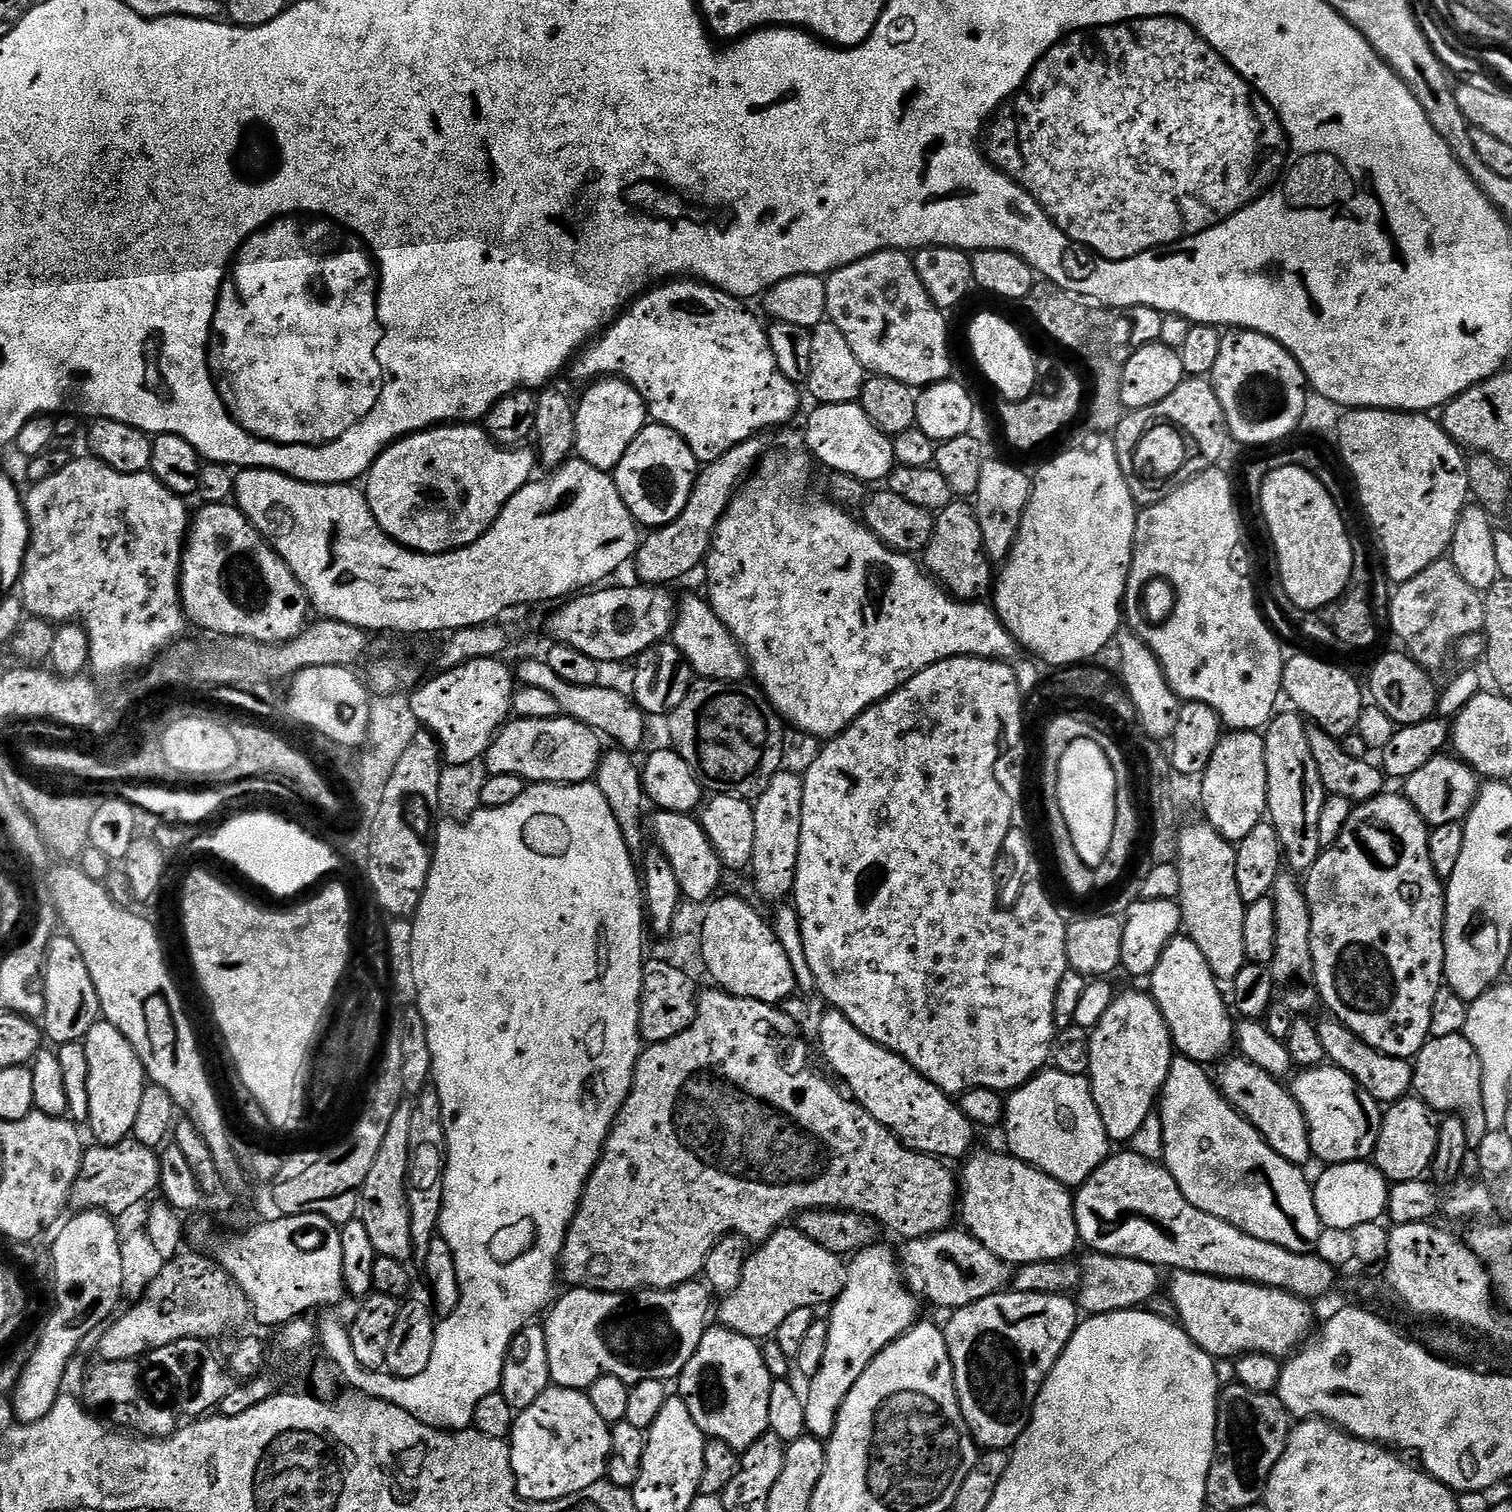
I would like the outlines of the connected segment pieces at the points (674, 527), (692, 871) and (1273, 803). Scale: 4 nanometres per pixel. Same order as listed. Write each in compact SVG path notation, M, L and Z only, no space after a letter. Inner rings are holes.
M758 435L751 436L746 442L738 442L733 448L726 450L722 458L714 458L714 462L703 465L697 471L686 510L682 510L682 514L665 528L649 531L641 539L634 557L637 581L640 584L672 586L675 580L690 575L699 564L701 567L705 563L708 549L712 546L712 535L716 533L716 527L727 510L728 503L745 477L761 463L765 455L763 452L767 450L768 444L764 439L763 435Z
M653 811L652 824L650 816L650 836L654 839L655 847L666 854L674 875L678 878L681 897L685 901L693 900L701 906L707 905L721 891L720 879L726 876L726 869L710 838L704 833L699 819L687 812L661 812Z
M1287 711L1273 715L1262 732L1268 787L1266 816L1280 839L1283 863L1289 864L1293 873L1306 874L1322 851L1318 838L1318 818L1322 818L1326 793L1318 766L1314 766L1314 754L1310 754L1305 721L1295 711Z

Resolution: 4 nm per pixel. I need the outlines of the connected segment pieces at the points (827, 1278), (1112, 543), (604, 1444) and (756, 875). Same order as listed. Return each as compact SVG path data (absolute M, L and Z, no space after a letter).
M795 1226L779 1228L757 1248L760 1249L749 1255L742 1270L738 1290L719 1301L719 1323L725 1328L760 1342L775 1337L778 1326L782 1326L794 1310L816 1310L819 1304L831 1305L844 1289L845 1261L830 1254L830 1250L822 1250L818 1242L810 1242Z
M1104 438L1093 452L1087 452L1084 448L1072 448L1061 456L1056 456L1040 473L1035 473L1032 482L1030 502L1024 511L1024 517L1020 523L1020 529L1016 535L1016 541L1012 543L1012 550L1007 560L1003 561L1001 570L994 580L994 607L996 616L1006 626L1006 630L1016 639L1017 645L1024 648L1041 665L1053 664L1053 669L1067 668L1073 664L1092 662L1095 655L1104 647L1115 641L1117 632L1122 628L1122 609L1124 606L1124 591L1128 585L1128 571L1132 565L1132 543L1136 537L1136 517L1138 506L1132 501L1130 490L1126 486L1126 478L1120 469L1120 463L1116 457L1116 445L1111 439Z
M548 1387L534 1406L519 1409L512 1421L510 1462L516 1493L524 1500L550 1502L594 1486L605 1479L611 1441L611 1427L594 1410L587 1391Z
M781 770L763 785L754 800L754 854L750 865L756 892L764 900L784 902L791 897L798 846L802 834L802 790L804 781L787 770Z

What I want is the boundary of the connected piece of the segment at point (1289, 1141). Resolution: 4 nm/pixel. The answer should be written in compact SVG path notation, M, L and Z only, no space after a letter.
M1243 1058L1232 1059L1225 1059L1215 1069L1217 1072L1214 1072L1214 1079L1220 1095L1254 1126L1254 1130L1258 1130L1261 1138L1275 1152L1282 1154L1282 1158L1286 1158L1286 1162L1307 1165L1307 1160L1311 1161L1313 1154L1308 1123L1302 1114L1302 1106L1298 1106L1291 1091L1285 1085L1283 1088L1280 1085L1283 1083L1277 1077L1266 1074L1266 1070L1254 1066L1254 1062Z

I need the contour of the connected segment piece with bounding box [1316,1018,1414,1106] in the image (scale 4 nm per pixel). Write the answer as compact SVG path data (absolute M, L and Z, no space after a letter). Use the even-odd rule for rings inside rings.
M1335 1018L1319 1021L1316 1024L1318 1038L1322 1040L1322 1050L1324 1051L1327 1063L1334 1068L1346 1070L1362 1090L1366 1090L1381 1105L1387 1106L1395 1100L1403 1100L1405 1096L1413 1091L1412 1086L1412 1069L1414 1067L1411 1059L1403 1060L1390 1054L1382 1054L1374 1050L1358 1034L1354 1034L1345 1024L1340 1023Z

